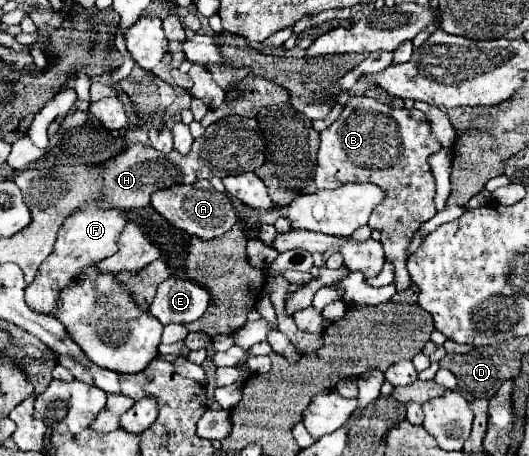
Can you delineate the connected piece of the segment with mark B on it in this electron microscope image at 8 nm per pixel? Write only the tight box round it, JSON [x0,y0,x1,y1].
[315,95,441,291]

